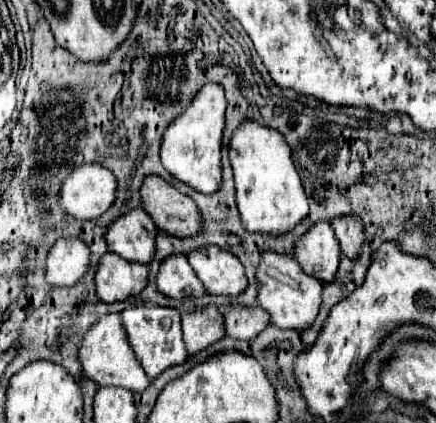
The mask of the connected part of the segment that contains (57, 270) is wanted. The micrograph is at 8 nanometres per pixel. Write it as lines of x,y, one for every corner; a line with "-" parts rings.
61,237
49,249
45,283
49,287
73,287
89,265
89,247
79,237

